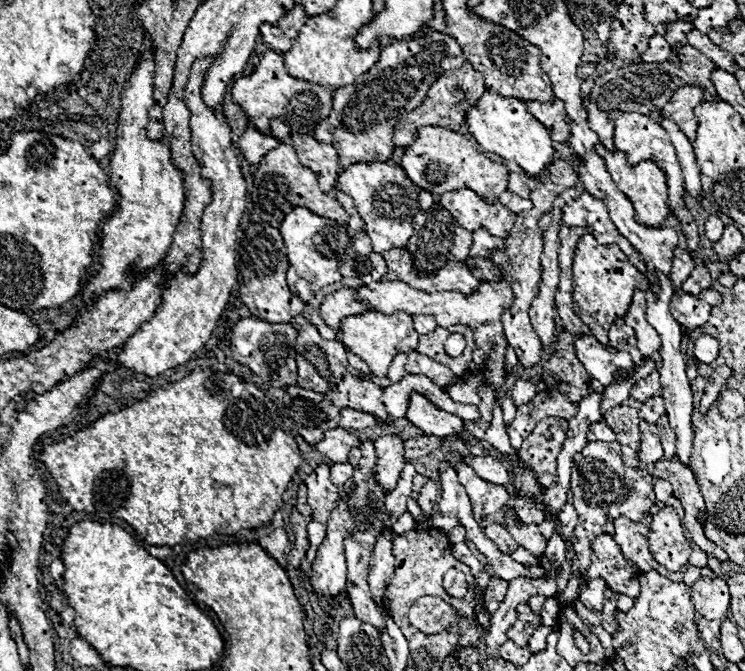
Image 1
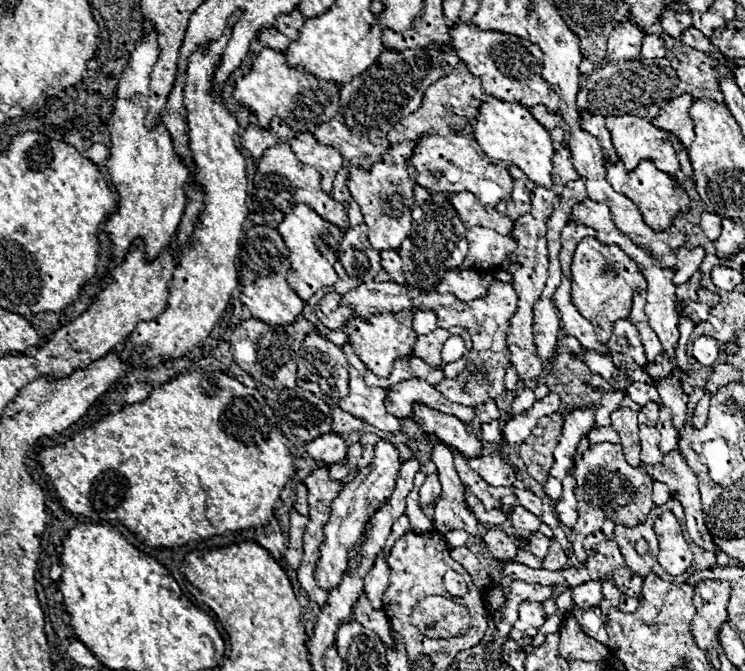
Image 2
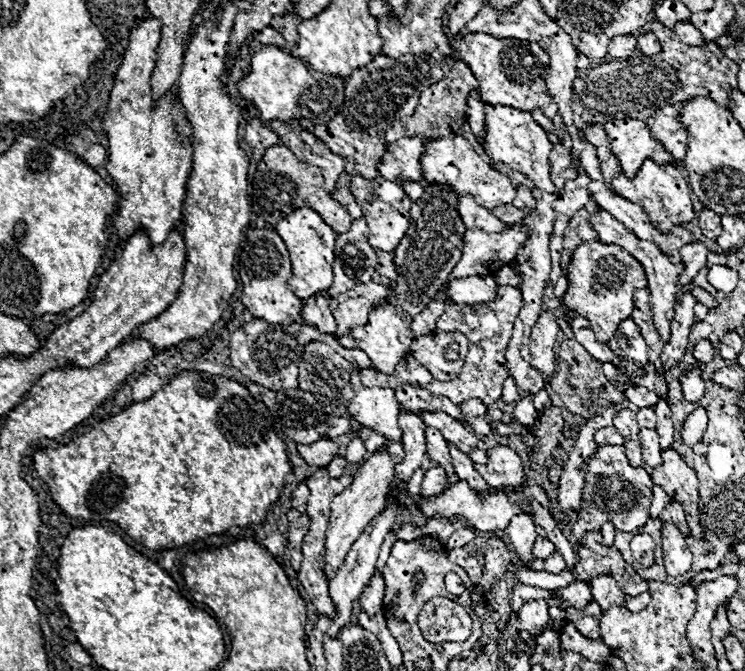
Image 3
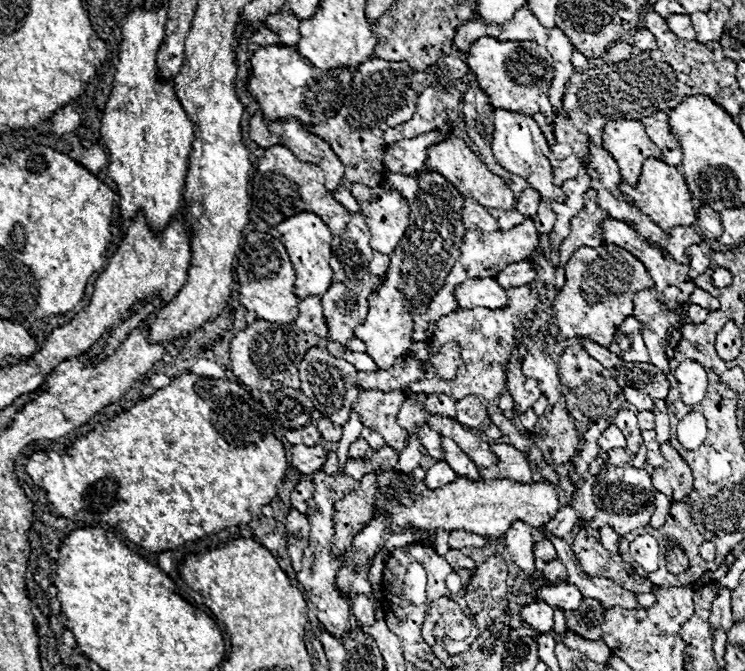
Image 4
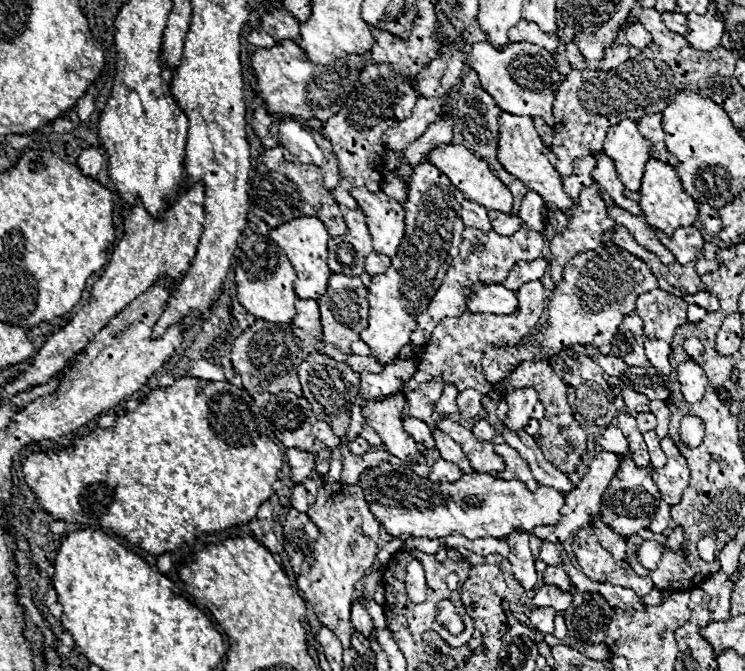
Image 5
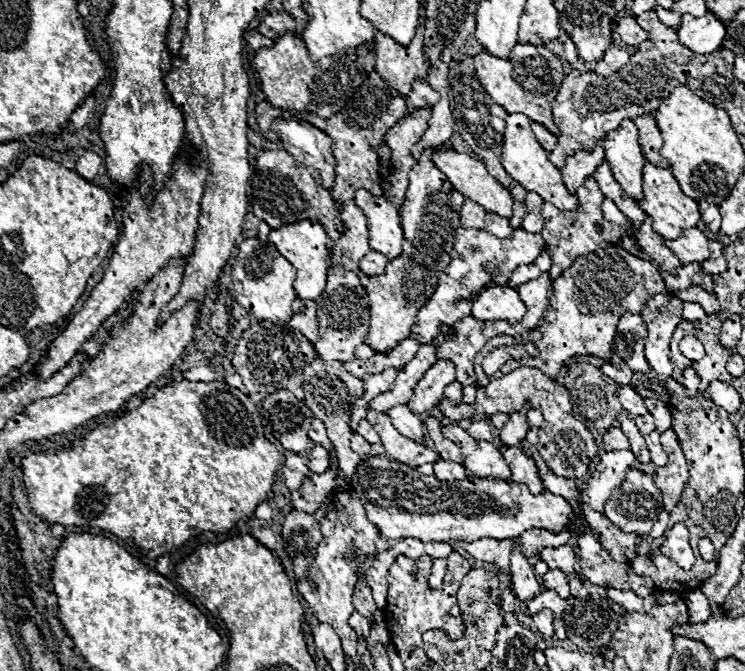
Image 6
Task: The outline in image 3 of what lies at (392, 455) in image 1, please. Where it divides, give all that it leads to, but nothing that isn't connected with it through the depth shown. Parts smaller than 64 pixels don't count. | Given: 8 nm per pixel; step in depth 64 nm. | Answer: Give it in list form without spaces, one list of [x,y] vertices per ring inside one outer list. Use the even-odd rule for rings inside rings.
[[[380,448],[358,468],[354,476],[354,484],[346,488],[342,494],[338,494],[330,504],[332,516],[330,516],[330,528],[326,532],[326,576],[328,578],[334,578],[336,570],[346,558],[346,552],[350,550],[354,540],[364,532],[366,524],[370,524],[370,520],[386,508],[386,492],[392,480],[394,480],[394,462],[386,454],[386,450]]]

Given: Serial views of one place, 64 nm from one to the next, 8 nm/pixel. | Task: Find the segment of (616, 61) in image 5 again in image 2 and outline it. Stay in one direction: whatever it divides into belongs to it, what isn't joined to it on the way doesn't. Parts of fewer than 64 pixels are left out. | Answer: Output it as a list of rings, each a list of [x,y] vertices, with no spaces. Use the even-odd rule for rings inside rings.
[[[630,22],[620,24],[608,38],[608,58],[626,60],[626,58],[638,56],[640,46],[642,46],[642,36],[646,36],[646,34],[640,28],[636,28],[634,24],[630,24]]]

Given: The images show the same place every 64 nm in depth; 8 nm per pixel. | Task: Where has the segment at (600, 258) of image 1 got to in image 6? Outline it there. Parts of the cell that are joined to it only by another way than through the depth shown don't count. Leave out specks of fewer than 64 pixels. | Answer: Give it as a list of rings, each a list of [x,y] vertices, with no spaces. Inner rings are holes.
[[[620,246],[608,248],[608,254],[600,258],[598,254],[590,252],[586,256],[580,256],[558,280],[554,280],[550,306],[546,310],[546,324],[548,330],[528,330],[524,334],[516,336],[498,336],[490,340],[480,352],[478,352],[478,372],[476,380],[480,386],[486,386],[490,378],[482,374],[480,362],[482,358],[496,346],[502,344],[514,344],[514,342],[526,342],[532,340],[536,348],[540,350],[540,356],[536,360],[520,360],[506,364],[500,372],[494,374],[494,378],[502,378],[506,372],[512,372],[520,366],[534,366],[542,370],[548,378],[558,378],[558,372],[562,370],[562,364],[568,362],[574,356],[598,356],[608,360],[612,356],[612,340],[616,336],[616,324],[622,316],[622,312],[642,312],[646,308],[646,302],[656,296],[668,292],[664,278],[660,276],[658,268],[652,266],[648,260],[636,258],[630,252],[626,252]],[[622,260],[622,262],[616,262]]]

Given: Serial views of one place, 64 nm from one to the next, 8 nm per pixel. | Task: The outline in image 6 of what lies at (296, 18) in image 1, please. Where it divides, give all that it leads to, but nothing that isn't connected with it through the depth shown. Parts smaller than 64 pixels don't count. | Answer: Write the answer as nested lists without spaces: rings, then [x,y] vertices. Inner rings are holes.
[[[266,12],[258,24],[258,32],[268,38],[276,38],[284,32],[296,32],[296,20],[288,12]]]

